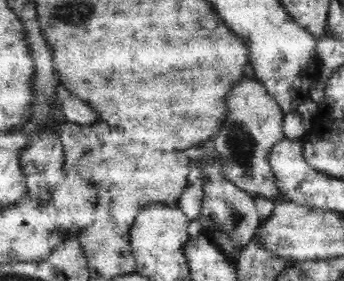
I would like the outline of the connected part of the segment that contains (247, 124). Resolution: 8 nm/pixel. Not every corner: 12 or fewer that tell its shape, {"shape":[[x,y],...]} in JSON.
{"shape":[[251,73],[215,139],[224,178],[275,204],[281,106]]}

